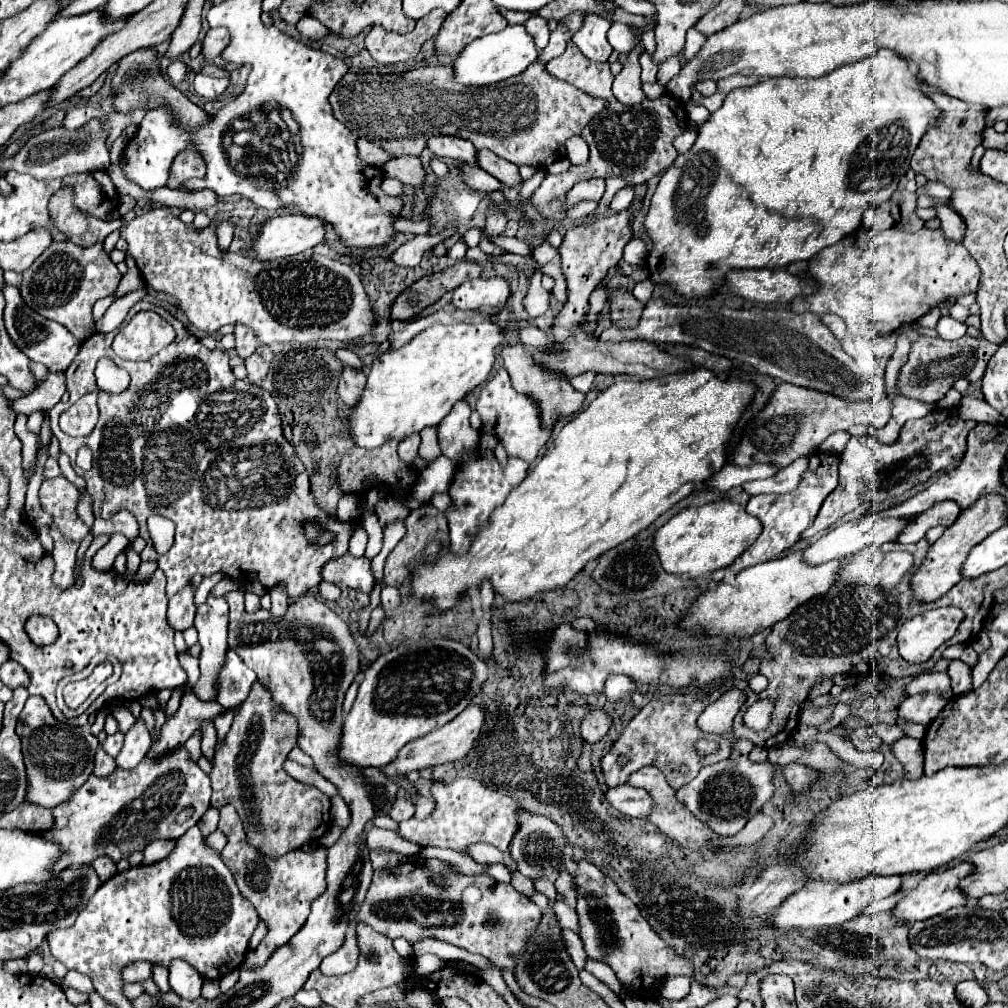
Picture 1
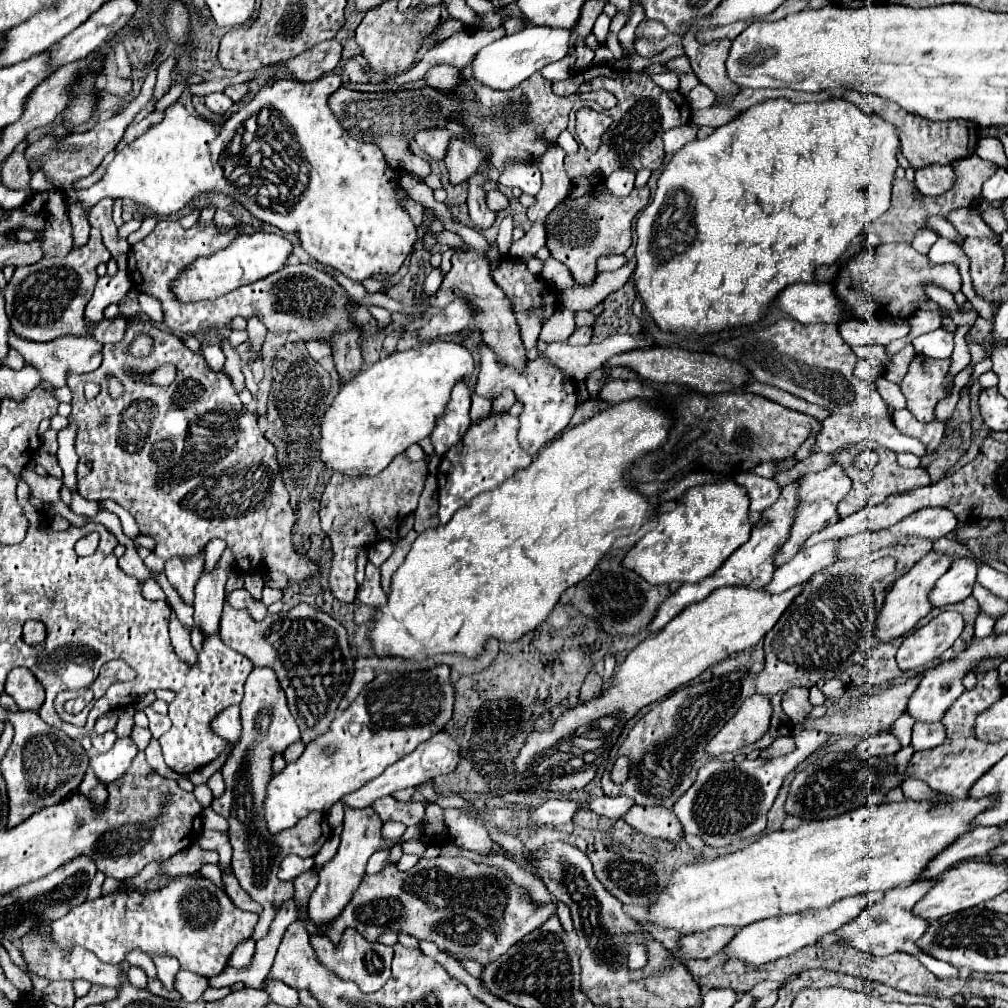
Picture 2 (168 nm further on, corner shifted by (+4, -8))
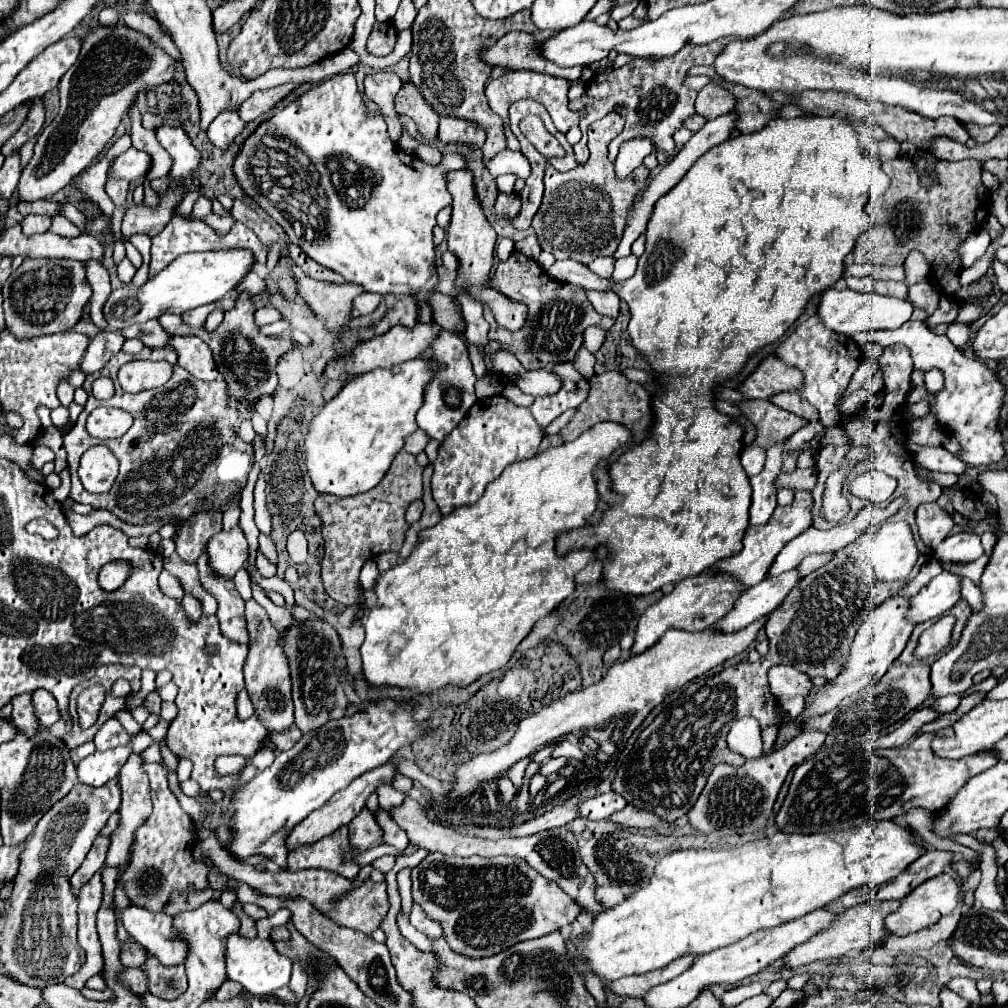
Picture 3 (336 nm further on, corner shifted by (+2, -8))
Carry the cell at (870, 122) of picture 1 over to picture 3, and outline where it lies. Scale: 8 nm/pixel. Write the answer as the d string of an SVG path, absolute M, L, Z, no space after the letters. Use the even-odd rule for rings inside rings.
M799 117L799 119L773 119L769 123L769 129L761 129L761 133L751 133L749 137L741 135L737 139L725 141L721 147L713 147L709 153L701 155L693 169L689 169L687 177L683 177L669 193L667 197L661 197L653 209L653 217L647 225L647 243L645 243L645 253L639 257L639 267L633 277L625 281L613 281L613 279L603 279L591 273L585 265L567 259L567 261L555 261L555 265L547 271L551 277L563 283L573 283L581 285L583 289L595 289L595 291L613 291L617 293L631 309L631 321L629 321L629 337L633 347L645 357L657 357L659 353L665 353L665 363L649 363L653 373L657 373L657 393L653 393L653 425L649 435L637 445L625 451L615 463L607 465L609 477L611 477L611 491L617 495L623 495L623 499L609 509L603 511L603 517L595 525L585 525L579 529L563 531L557 535L555 549L559 557L565 557L567 553L575 549L607 549L609 561L603 563L603 581L607 589L611 591L621 591L625 595L641 597L641 595L651 595L653 591L661 589L667 583L677 583L687 577L695 577L697 573L703 573L709 569L713 563L727 559L729 555L737 555L743 545L743 535L749 525L749 505L751 505L751 485L749 477L741 467L739 453L743 449L743 433L745 429L739 425L735 417L723 415L715 409L715 389L723 385L725 381L737 377L749 357L757 353L761 347L771 345L779 341L787 329L803 315L809 299L829 287L833 287L841 275L843 275L843 261L851 253L857 237L869 227L869 215L863 211L869 191L877 187L877 191L887 191L889 187L889 177L881 171L881 161L877 155L865 155L865 149L859 145L859 137L855 129L841 117Z

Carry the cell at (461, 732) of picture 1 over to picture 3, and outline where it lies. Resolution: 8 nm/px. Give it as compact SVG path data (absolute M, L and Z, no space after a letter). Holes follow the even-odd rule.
M385 763L385 765L377 767L377 769L371 769L371 773L363 773L361 777L353 779L349 787L341 789L339 793L335 793L321 809L315 809L313 813L309 813L309 817L305 817L301 823L297 823L291 829L291 833L285 837L285 847L287 849L297 849L301 845L311 845L311 843L315 843L315 841L331 835L333 831L337 831L341 825L347 825L365 807L367 797L377 789L377 785L381 785L383 781L391 781L395 771L397 771L395 763Z

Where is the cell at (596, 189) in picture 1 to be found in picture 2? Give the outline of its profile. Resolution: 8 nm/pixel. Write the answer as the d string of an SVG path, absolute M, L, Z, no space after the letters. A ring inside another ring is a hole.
M545 221L533 223L533 227L531 227L519 241L515 241L515 243L511 245L509 255L515 257L515 259L521 259L521 261L527 261L527 259L535 257L535 253L537 253L541 247L545 247L547 235L545 235L545 227L543 227L543 225L545 225Z

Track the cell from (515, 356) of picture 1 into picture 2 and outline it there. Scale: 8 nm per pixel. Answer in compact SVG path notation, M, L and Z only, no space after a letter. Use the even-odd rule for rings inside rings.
M457 251L453 255L453 267L451 271L445 275L439 291L435 295L427 295L421 299L421 303L425 303L427 307L433 309L443 309L445 305L449 305L457 295L467 295L465 299L471 301L475 307L483 309L483 311L491 311L491 319L477 319L477 327L483 335L483 341L487 343L487 347L511 369L525 369L527 367L527 351L523 347L523 341L519 337L519 327L515 323L513 317L513 309L511 309L511 301L505 297L505 293L495 285L495 281L491 281L491 269L489 269L489 261L481 255L477 255L475 251Z

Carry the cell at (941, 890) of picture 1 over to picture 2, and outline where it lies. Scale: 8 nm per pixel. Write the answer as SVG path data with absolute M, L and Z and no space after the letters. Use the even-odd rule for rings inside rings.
M919 879L907 887L899 887L899 889L891 889L885 893L885 897L877 903L871 903L867 905L867 909L863 909L863 913L859 917L855 917L855 921L843 925L837 935L841 937L841 941L847 941L849 945L865 951L865 953L871 953L871 955L891 955L891 953L897 953L897 951L905 951L905 953L911 953L911 955L917 955L919 961L931 971L935 973L937 969L937 975L941 975L943 979L949 979L949 977L961 977L959 969L943 963L943 961L935 961L931 957L927 957L921 949L917 949L917 939L925 933L925 929L929 927L927 919L919 917L913 913L913 907L931 891L931 887L935 885L935 881L931 879Z

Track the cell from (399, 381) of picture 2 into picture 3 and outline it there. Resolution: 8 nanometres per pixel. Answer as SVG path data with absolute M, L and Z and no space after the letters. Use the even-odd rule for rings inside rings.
M411 359L393 369L375 369L349 381L337 397L323 405L305 435L305 465L319 495L353 497L383 479L405 437L417 429L415 413L433 373L431 365L427 359Z

